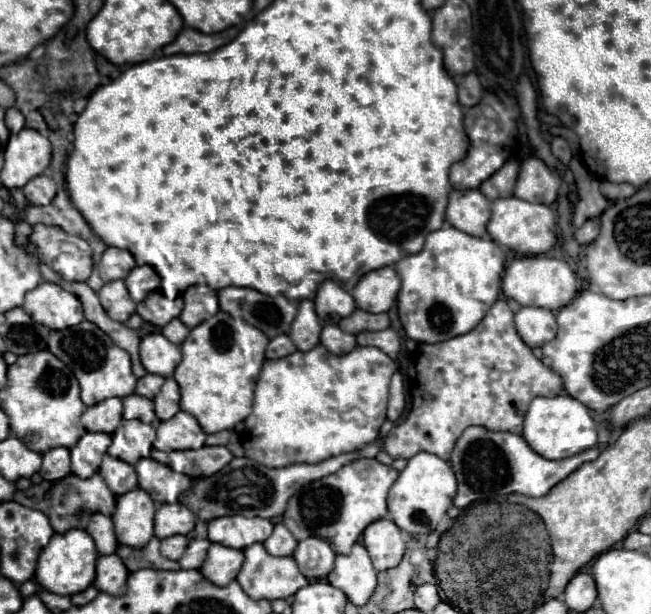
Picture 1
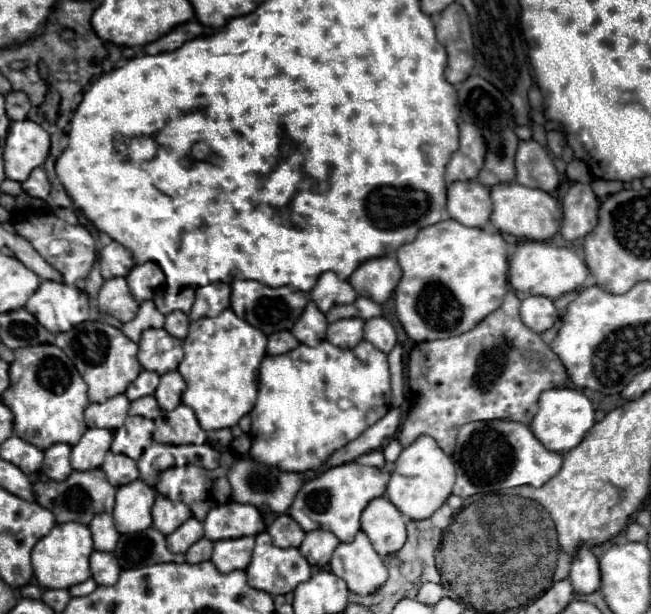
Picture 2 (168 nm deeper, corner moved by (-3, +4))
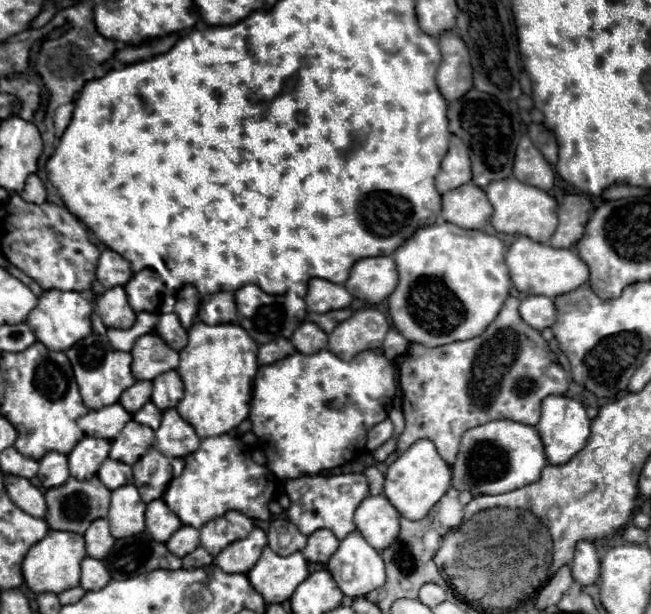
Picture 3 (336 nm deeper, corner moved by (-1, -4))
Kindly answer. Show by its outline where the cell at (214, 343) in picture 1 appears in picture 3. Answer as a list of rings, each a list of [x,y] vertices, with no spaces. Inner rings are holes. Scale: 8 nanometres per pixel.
[[[197,321],[189,329],[189,343],[181,351],[177,369],[185,385],[185,395],[179,401],[177,411],[195,427],[201,439],[229,433],[247,419],[253,377],[259,367],[257,349],[257,343],[237,323],[205,325]]]

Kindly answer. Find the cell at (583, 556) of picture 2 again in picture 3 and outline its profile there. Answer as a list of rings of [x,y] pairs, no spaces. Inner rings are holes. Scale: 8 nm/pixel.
[[[581,541],[575,549],[575,559],[571,563],[571,573],[577,585],[587,587],[599,579],[599,559],[593,543]]]

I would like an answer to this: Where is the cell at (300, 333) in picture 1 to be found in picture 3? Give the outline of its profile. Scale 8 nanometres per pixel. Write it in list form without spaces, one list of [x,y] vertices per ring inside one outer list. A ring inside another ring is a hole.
[[[303,321],[291,337],[291,343],[299,353],[317,353],[327,349],[327,335],[311,321]]]

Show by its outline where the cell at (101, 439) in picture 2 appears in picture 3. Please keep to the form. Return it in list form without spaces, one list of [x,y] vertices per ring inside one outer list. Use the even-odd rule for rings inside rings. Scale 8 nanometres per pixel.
[[[83,437],[75,449],[67,455],[69,459],[69,473],[75,479],[91,479],[97,475],[101,463],[109,455],[109,441],[97,437]]]

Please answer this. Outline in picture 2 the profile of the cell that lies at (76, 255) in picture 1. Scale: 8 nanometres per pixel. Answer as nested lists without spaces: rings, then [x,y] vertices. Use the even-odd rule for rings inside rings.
[[[54,212],[31,213],[27,217],[21,217],[25,223],[13,223],[15,231],[25,237],[37,253],[61,273],[65,283],[77,283],[79,279],[85,279],[95,263],[95,241],[91,233],[83,225],[69,225],[67,221],[59,219]]]

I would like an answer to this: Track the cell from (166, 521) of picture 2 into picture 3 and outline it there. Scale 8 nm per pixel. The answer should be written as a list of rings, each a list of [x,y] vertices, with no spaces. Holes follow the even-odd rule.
[[[155,499],[147,505],[145,531],[147,535],[151,535],[151,539],[165,543],[181,525],[181,519],[163,503],[163,499]]]

